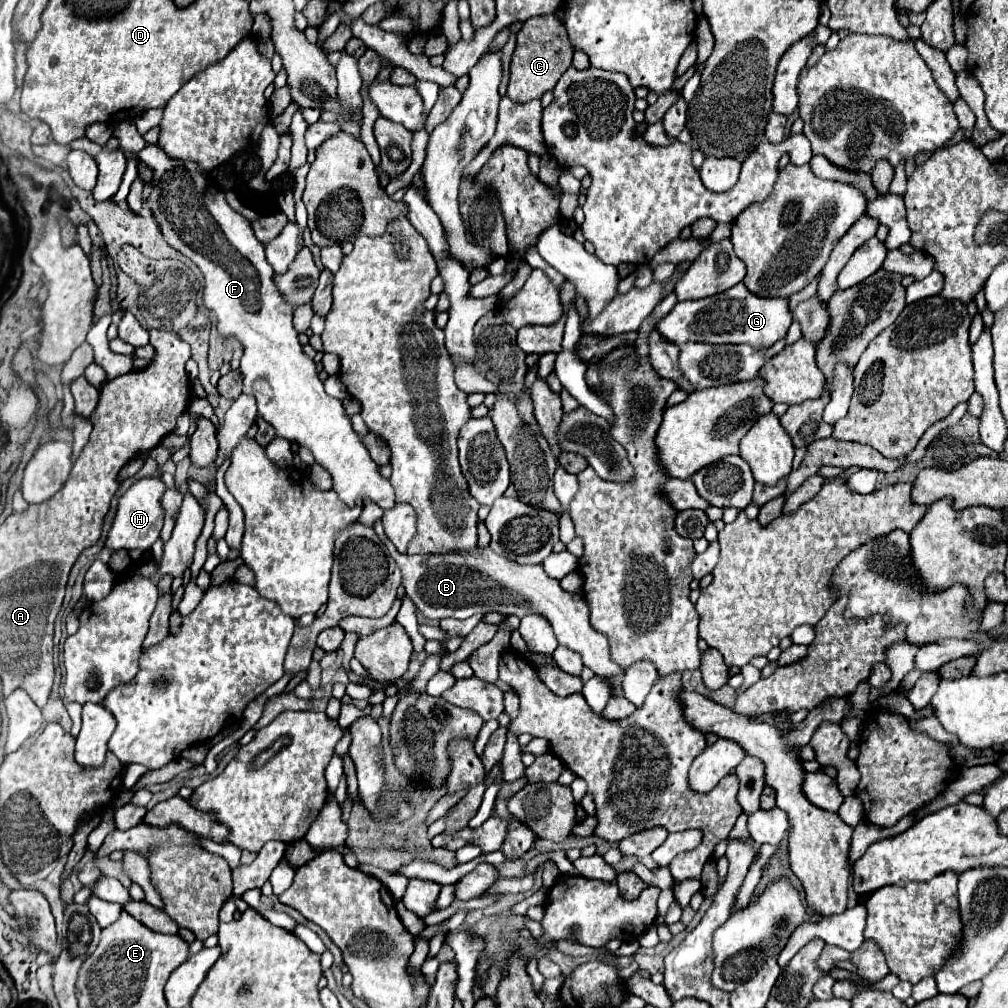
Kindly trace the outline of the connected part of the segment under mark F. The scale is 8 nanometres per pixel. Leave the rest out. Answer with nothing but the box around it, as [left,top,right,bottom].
[138,145,396,507]

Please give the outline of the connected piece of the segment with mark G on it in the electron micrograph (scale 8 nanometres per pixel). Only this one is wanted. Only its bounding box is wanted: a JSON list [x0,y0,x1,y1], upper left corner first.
[656,283,792,347]

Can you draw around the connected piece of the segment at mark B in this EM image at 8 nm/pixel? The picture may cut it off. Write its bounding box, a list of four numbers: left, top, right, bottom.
[394,547,624,697]

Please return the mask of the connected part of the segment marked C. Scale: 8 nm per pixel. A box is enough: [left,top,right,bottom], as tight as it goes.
[508,15,572,103]

